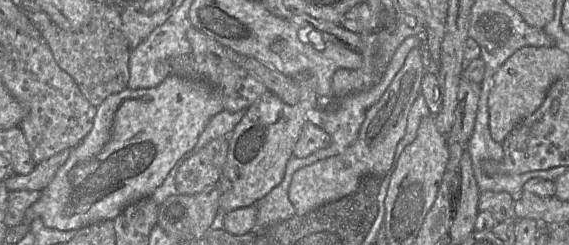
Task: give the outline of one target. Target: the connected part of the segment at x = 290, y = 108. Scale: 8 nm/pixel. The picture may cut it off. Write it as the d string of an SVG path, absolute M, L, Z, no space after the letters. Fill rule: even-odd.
M301 71L292 79L300 89L298 103L286 104L276 94L268 92L248 107L232 133L226 136L229 149L218 181L219 219L225 213L255 205L282 182L303 125L315 116L320 107L313 75L309 71Z

